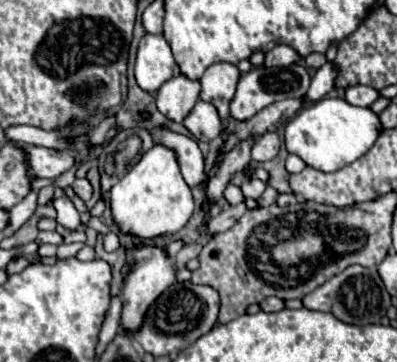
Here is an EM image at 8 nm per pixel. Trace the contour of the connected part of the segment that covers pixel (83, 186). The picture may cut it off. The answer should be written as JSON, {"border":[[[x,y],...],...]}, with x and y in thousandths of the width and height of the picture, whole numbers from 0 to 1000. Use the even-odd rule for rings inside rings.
{"border":[[[191,492],[186,508],[181,508],[181,519],[191,525],[191,536],[196,536],[212,558],[227,552],[227,541],[232,541],[232,514],[227,514],[227,503],[222,503],[217,492]]]}

